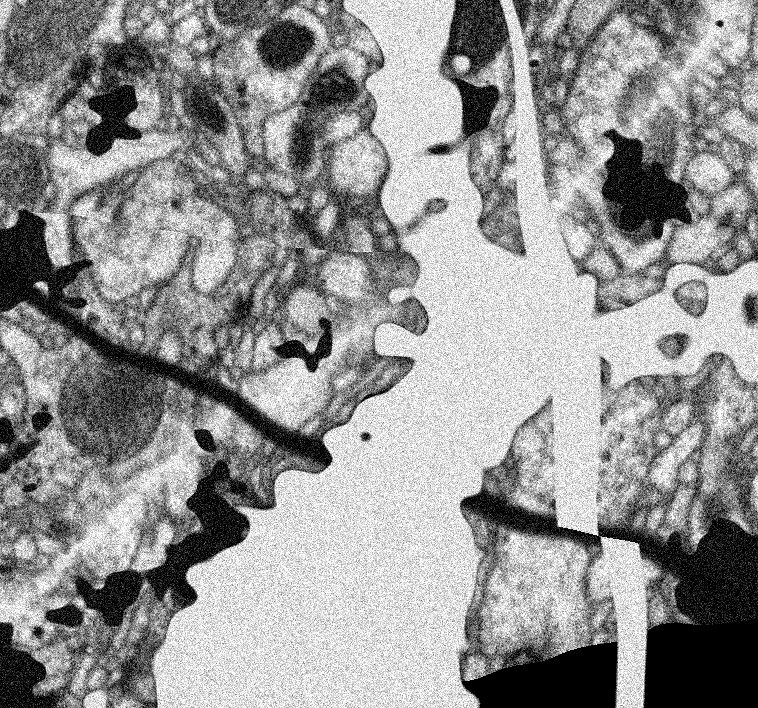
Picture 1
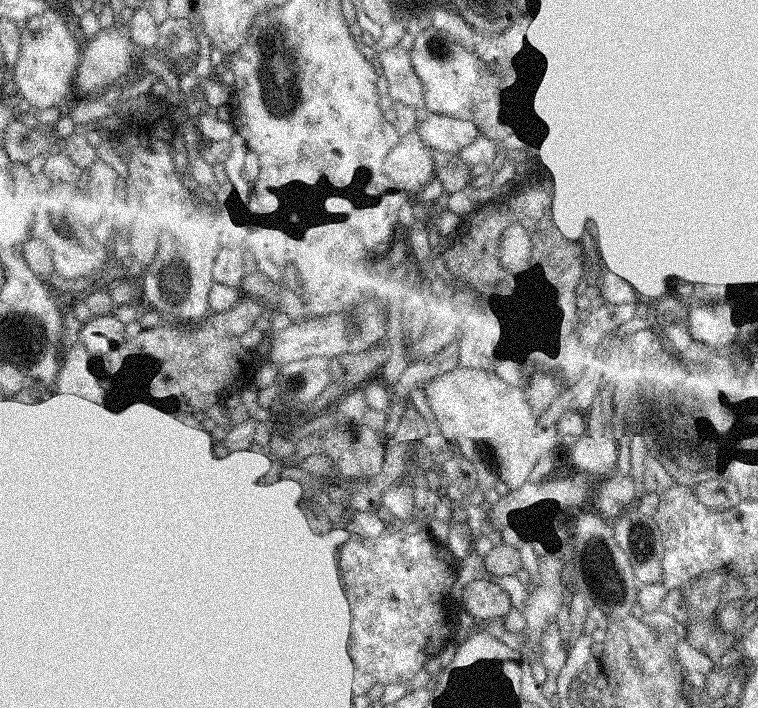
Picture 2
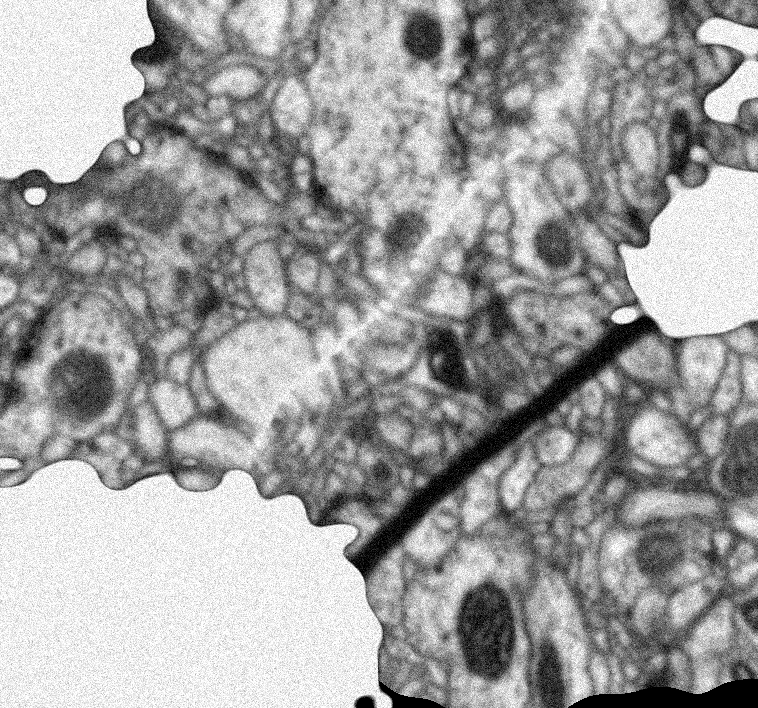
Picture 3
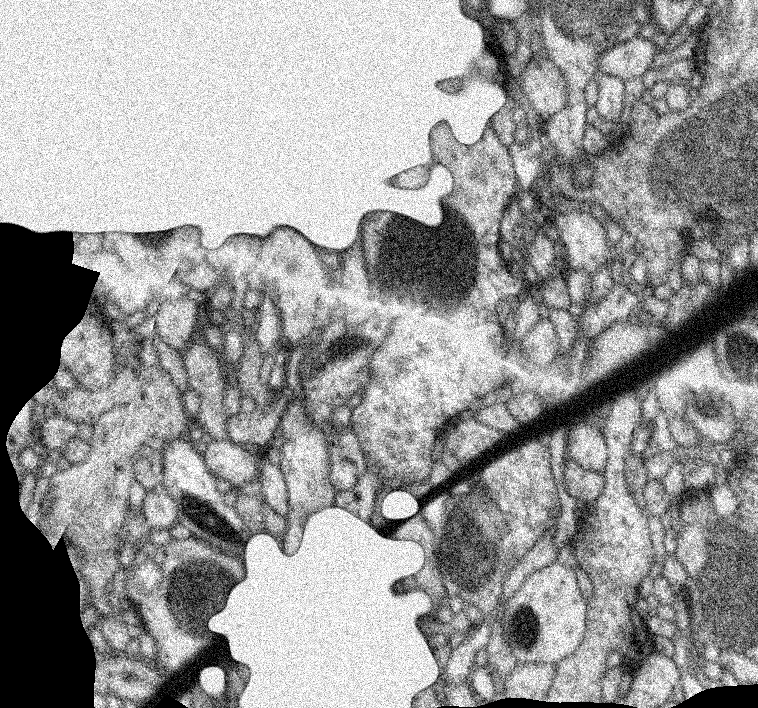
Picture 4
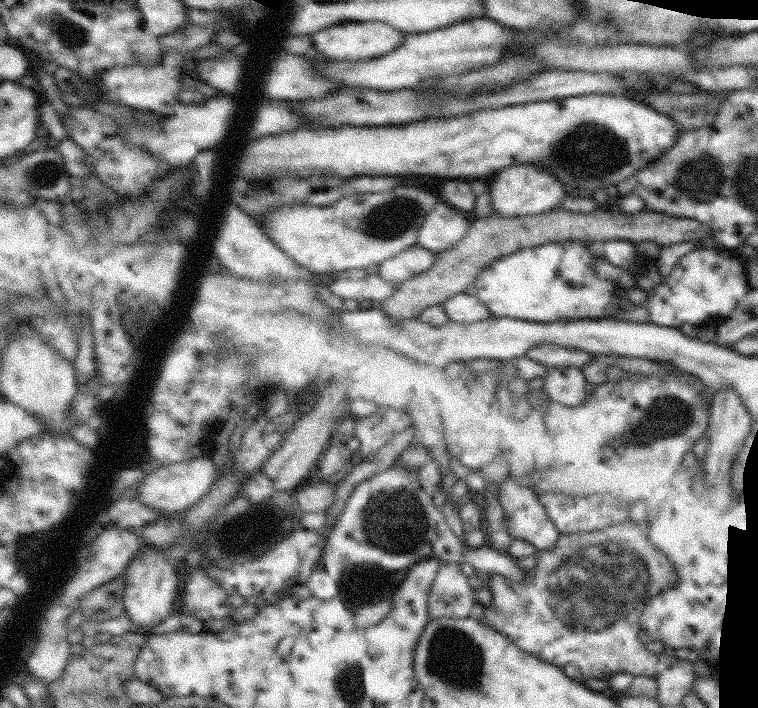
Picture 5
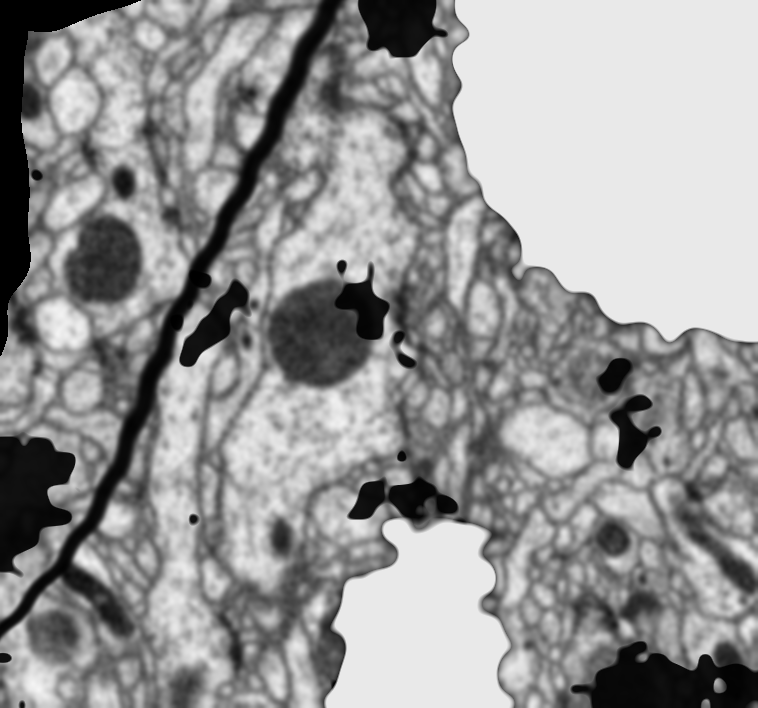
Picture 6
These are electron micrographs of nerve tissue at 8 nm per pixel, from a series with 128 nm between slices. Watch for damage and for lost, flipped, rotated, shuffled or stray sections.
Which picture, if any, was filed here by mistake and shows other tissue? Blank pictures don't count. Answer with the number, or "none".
5

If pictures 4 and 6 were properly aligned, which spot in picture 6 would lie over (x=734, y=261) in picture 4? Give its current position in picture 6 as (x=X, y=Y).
(x=626, y=340)

